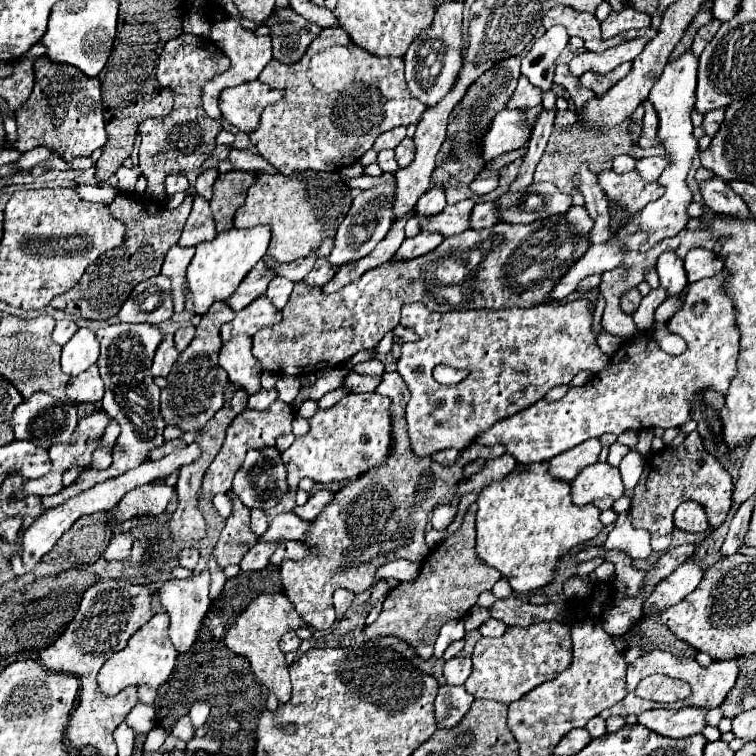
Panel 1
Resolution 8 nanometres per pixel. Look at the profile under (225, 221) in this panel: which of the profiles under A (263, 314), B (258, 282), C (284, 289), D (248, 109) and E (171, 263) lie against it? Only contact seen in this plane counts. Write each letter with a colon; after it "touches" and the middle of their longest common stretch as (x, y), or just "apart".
A: apart
B: apart
C: apart
D: apart
E: apart

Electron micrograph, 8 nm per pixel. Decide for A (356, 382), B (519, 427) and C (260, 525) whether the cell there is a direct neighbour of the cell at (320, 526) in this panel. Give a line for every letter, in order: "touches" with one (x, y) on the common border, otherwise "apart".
A: touches (378, 383)
B: touches (492, 444)
C: apart

